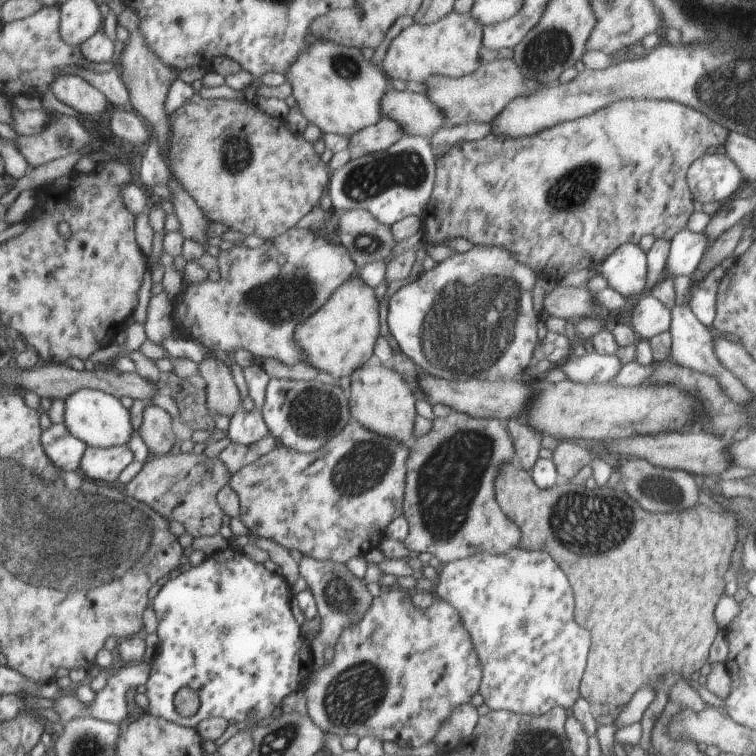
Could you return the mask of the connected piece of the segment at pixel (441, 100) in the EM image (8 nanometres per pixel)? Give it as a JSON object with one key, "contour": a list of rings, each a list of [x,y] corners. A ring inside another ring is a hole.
{"contour":[[[499,59],[493,62],[482,62],[474,72],[460,76],[460,78],[446,78],[443,76],[432,76],[428,78],[424,85],[426,92],[424,94],[444,112],[446,116],[446,126],[460,126],[468,118],[488,124],[492,121],[511,100],[520,96],[528,96],[537,89],[541,89],[539,80],[534,78],[524,78],[520,76],[520,68],[512,59]]]}

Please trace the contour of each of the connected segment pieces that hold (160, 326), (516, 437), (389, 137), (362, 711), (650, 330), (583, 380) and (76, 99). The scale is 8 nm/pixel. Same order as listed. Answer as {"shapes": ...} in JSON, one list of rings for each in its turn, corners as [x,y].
{"shapes":[[[[164,289],[157,295],[152,295],[147,307],[145,333],[148,340],[154,344],[162,344],[166,336],[171,336],[173,332],[173,305],[169,299],[167,291]]],[[[516,419],[505,421],[507,431],[514,445],[516,462],[524,470],[532,472],[536,461],[539,459],[538,452],[541,449],[541,436],[538,430],[532,430],[523,422]]],[[[381,118],[376,124],[348,137],[348,149],[362,147],[368,153],[380,152],[395,147],[403,135],[398,122],[394,124],[390,118]]],[[[391,590],[372,599],[370,608],[358,624],[344,628],[334,658],[312,676],[303,689],[310,720],[324,732],[343,737],[354,734],[358,738],[373,736],[382,742],[396,742],[400,750],[419,748],[434,740],[440,726],[450,718],[452,710],[470,703],[480,688],[482,664],[474,650],[472,638],[460,622],[454,606],[437,598],[432,606],[422,610],[413,603],[414,591]]],[[[650,294],[640,296],[631,306],[630,314],[632,328],[639,338],[650,340],[671,328],[671,309]]],[[[571,351],[561,365],[566,379],[576,384],[609,383],[620,370],[622,360],[616,354],[604,356],[598,353],[586,353],[577,356]]],[[[76,74],[58,75],[50,84],[50,91],[78,114],[94,116],[105,112],[109,105],[108,99],[100,90]]]]}

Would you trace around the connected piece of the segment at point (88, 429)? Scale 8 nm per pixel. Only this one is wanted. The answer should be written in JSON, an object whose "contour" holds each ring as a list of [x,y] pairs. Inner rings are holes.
{"contour":[[[76,390],[64,401],[64,423],[78,440],[83,440],[88,447],[112,448],[127,446],[134,436],[133,420],[128,410],[120,404],[118,397],[99,390]]]}

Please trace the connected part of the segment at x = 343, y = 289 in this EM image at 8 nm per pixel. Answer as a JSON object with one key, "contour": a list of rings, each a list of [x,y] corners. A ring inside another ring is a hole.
{"contour":[[[357,274],[339,286],[330,295],[326,304],[318,308],[308,320],[294,328],[294,342],[298,344],[298,348],[304,350],[306,366],[312,366],[324,374],[339,379],[342,376],[351,377],[358,368],[363,368],[364,364],[374,361],[373,350],[378,336],[380,336],[380,302],[376,298],[374,289]]]}

